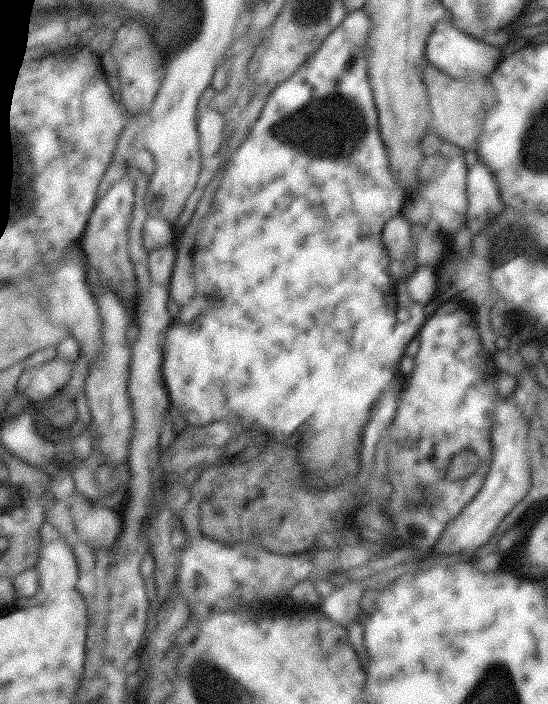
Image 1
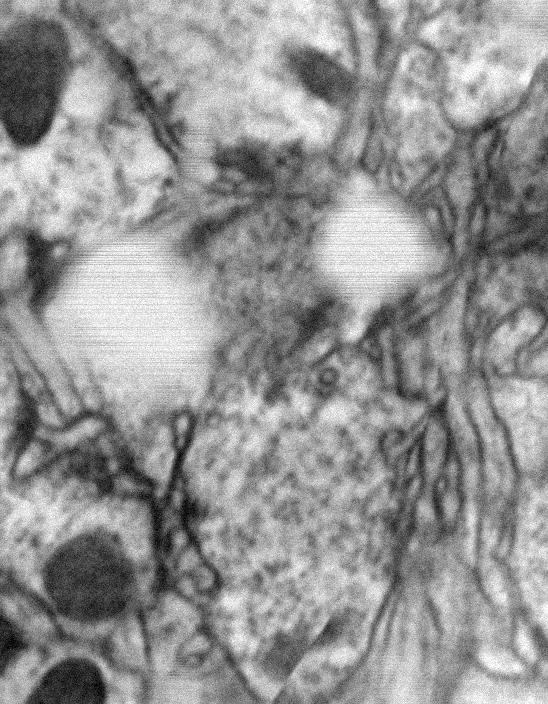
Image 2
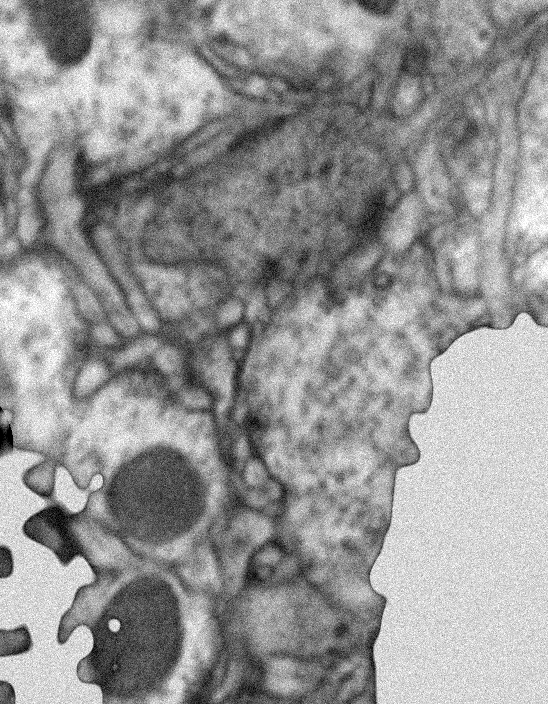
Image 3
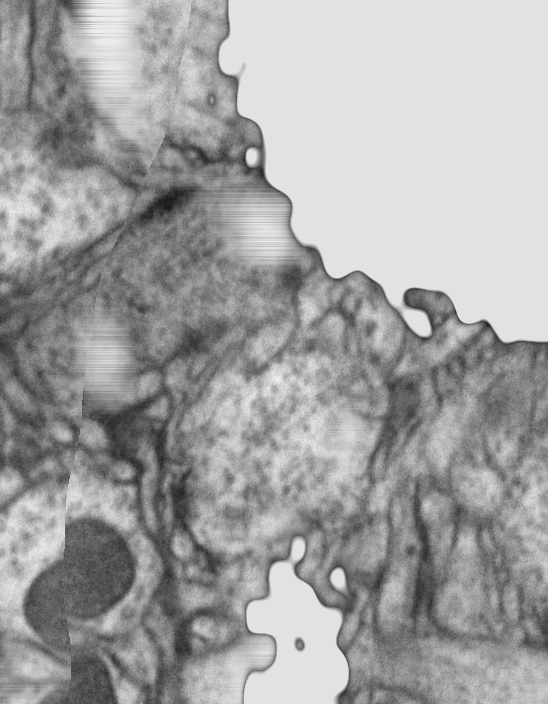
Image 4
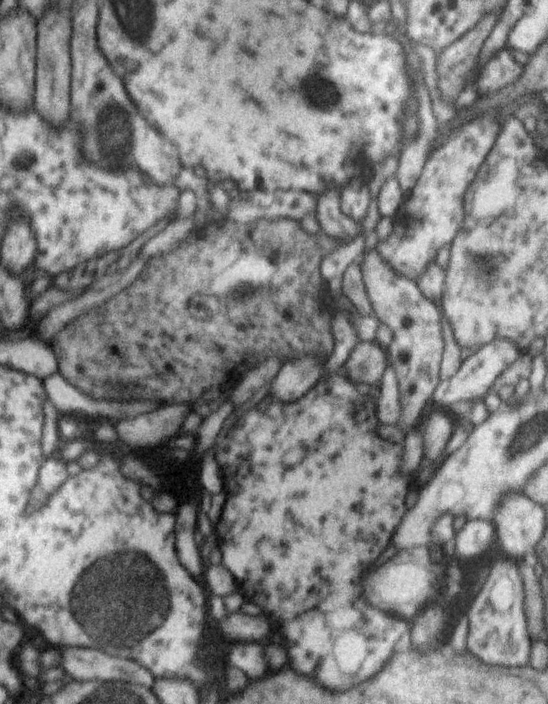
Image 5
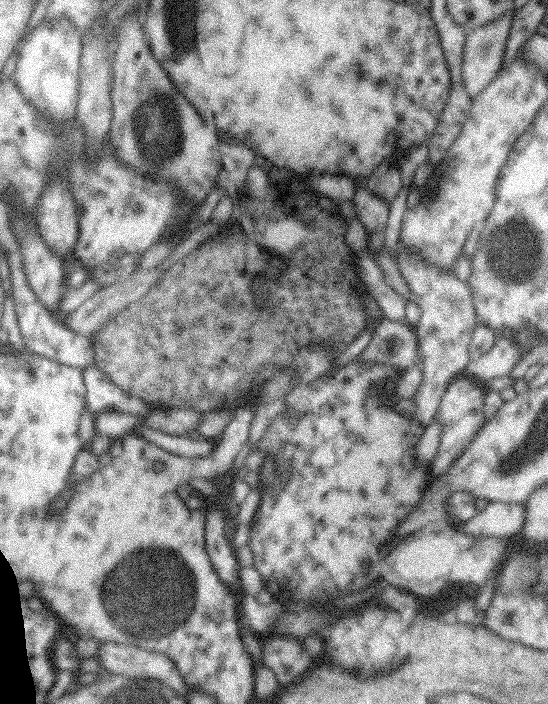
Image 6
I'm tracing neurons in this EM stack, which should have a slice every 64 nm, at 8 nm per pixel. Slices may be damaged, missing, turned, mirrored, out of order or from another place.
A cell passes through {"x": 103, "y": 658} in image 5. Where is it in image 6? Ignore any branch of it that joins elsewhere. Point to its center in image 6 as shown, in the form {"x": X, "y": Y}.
{"x": 120, "y": 659}

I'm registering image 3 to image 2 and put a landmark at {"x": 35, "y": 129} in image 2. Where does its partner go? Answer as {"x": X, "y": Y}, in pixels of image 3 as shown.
{"x": 76, "y": 50}

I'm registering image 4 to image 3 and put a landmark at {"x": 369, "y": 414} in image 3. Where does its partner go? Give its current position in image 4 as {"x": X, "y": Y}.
{"x": 293, "y": 480}

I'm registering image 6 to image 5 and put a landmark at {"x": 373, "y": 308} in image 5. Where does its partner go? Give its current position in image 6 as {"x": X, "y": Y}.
{"x": 402, "y": 284}

